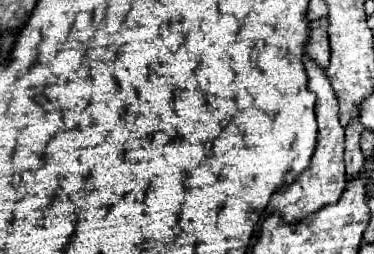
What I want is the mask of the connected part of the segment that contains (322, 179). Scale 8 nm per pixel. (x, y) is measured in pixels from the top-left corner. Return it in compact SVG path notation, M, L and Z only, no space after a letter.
M307 56L303 58L305 66L307 66L307 74L309 74L309 90L313 90L317 94L317 104L315 104L315 116L317 116L317 124L319 124L319 136L317 136L317 146L311 158L311 164L301 172L301 176L297 176L293 180L293 184L289 184L285 190L277 192L273 196L273 200L269 202L269 206L265 208L269 214L275 212L281 216L283 222L295 224L301 222L305 216L317 212L323 206L335 204L339 200L339 196L343 194L345 186L347 186L347 176L345 176L345 164L343 164L343 142L345 142L345 130L339 124L339 104L335 98L335 92L325 76L323 68L317 68L317 64L313 64Z

